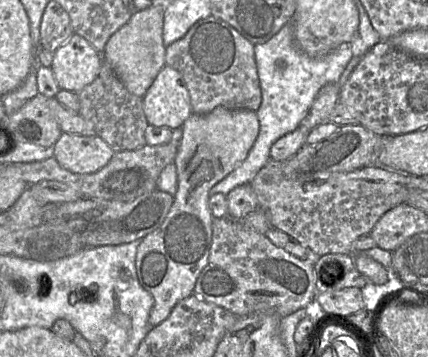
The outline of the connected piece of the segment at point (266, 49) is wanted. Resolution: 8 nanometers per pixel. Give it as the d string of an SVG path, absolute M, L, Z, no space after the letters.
M292 20L268 41L254 45L254 52L261 87L261 104L256 111L259 133L245 160L215 184L210 189L210 195L226 195L237 186L250 183L270 162L270 149L273 143L301 125L319 91L328 83L338 82L353 57L351 42L343 43L322 57L308 56L296 43Z

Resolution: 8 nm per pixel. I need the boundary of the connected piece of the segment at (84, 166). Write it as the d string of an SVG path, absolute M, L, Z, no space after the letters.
M62 132L53 145L53 156L65 169L80 174L104 167L115 151L98 135L84 136Z

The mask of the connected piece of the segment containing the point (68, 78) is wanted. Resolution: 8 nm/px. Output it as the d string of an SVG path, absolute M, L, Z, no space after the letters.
M73 33L67 42L56 49L51 69L61 90L78 93L97 77L103 62L100 54L85 38Z

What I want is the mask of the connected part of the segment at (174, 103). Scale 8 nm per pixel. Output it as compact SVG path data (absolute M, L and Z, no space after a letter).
M165 65L143 96L143 110L149 124L171 129L182 126L192 114L189 92L183 76Z

